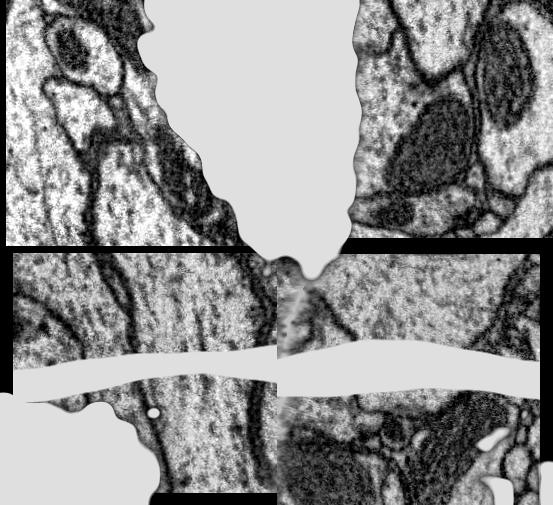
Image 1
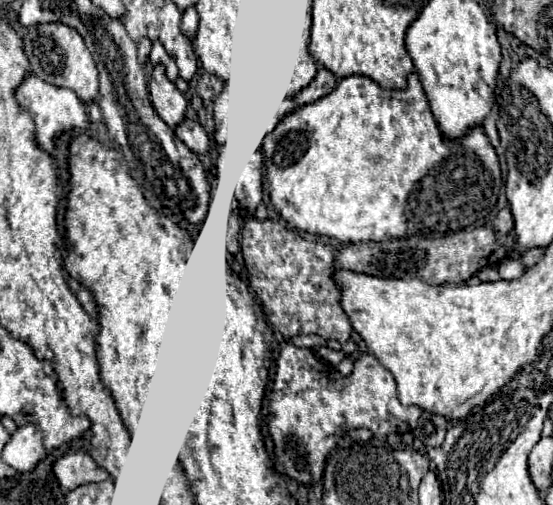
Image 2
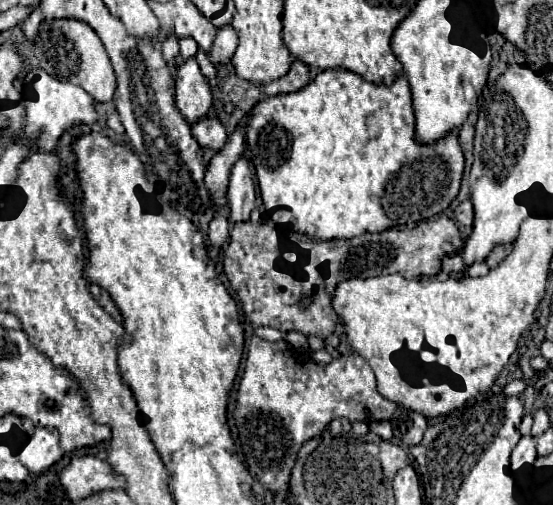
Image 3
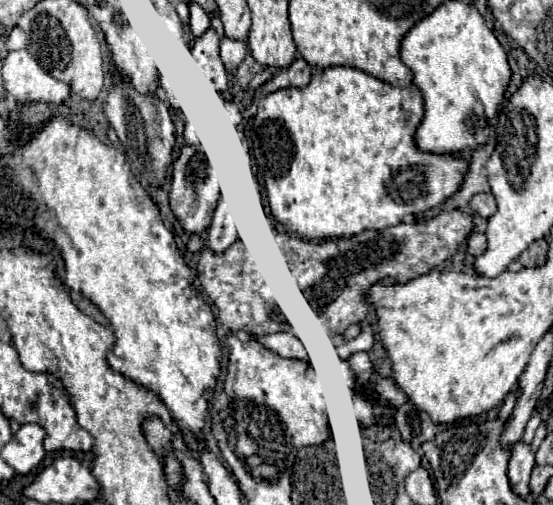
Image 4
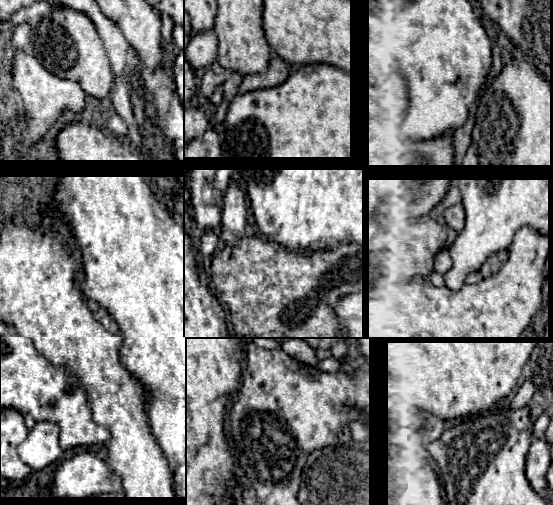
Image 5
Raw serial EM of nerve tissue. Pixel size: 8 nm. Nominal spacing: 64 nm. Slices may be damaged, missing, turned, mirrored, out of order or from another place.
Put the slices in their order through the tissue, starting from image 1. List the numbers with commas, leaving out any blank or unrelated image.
1, 2, 3, 5, 4

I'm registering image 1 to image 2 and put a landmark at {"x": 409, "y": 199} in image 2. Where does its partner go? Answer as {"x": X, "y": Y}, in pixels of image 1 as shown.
{"x": 389, "y": 157}

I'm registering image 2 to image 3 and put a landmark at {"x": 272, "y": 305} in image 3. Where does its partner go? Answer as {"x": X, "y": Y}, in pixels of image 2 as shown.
{"x": 292, "y": 311}

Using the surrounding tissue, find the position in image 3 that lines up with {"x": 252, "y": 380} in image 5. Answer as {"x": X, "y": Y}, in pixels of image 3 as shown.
{"x": 250, "y": 370}

